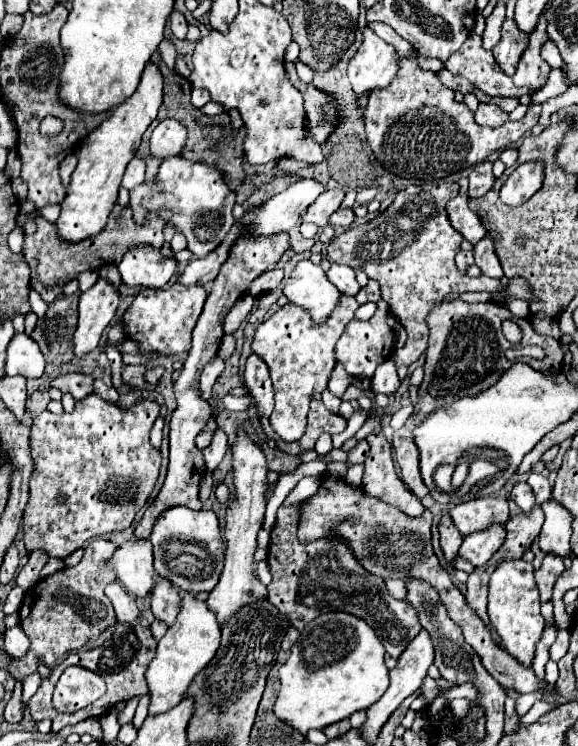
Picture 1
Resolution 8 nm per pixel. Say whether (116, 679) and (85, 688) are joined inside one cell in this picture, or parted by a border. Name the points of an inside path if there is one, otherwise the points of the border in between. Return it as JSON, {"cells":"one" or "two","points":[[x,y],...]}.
{"cells":"two","points":[[83,708],[93,704],[106,692],[106,682],[103,678],[96,675],[92,670],[85,668]]}

